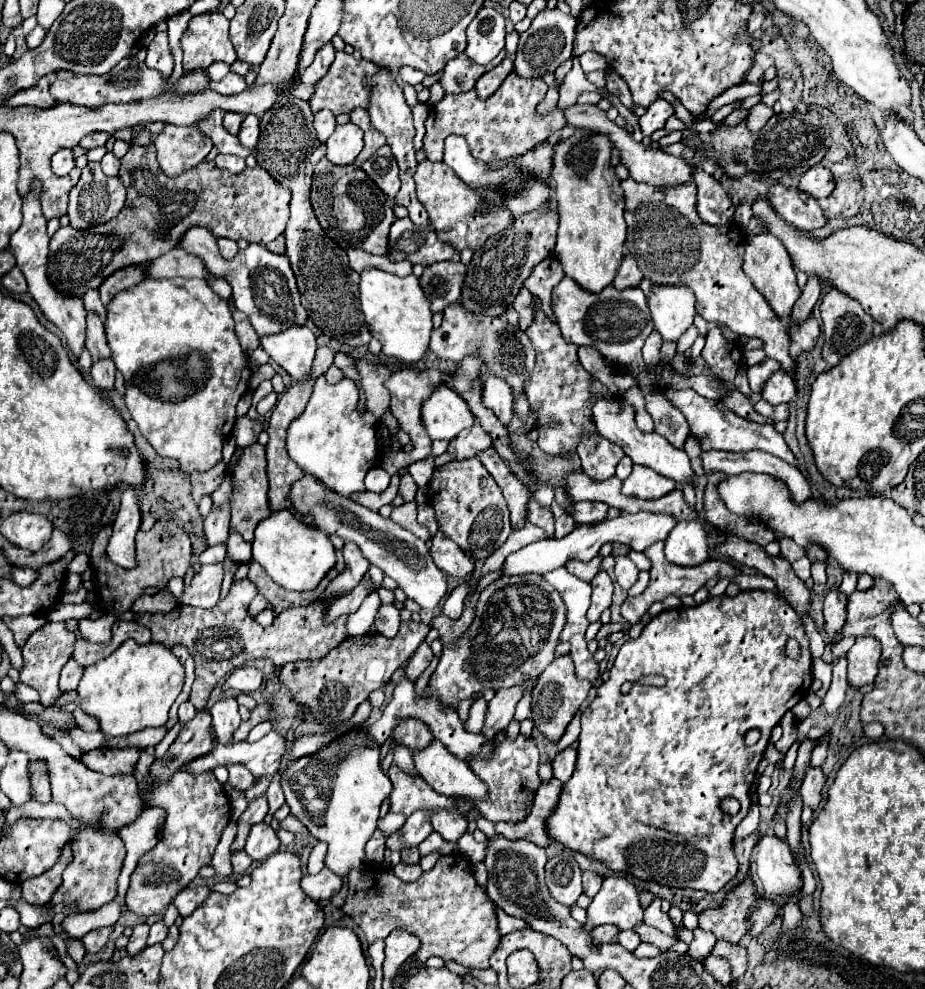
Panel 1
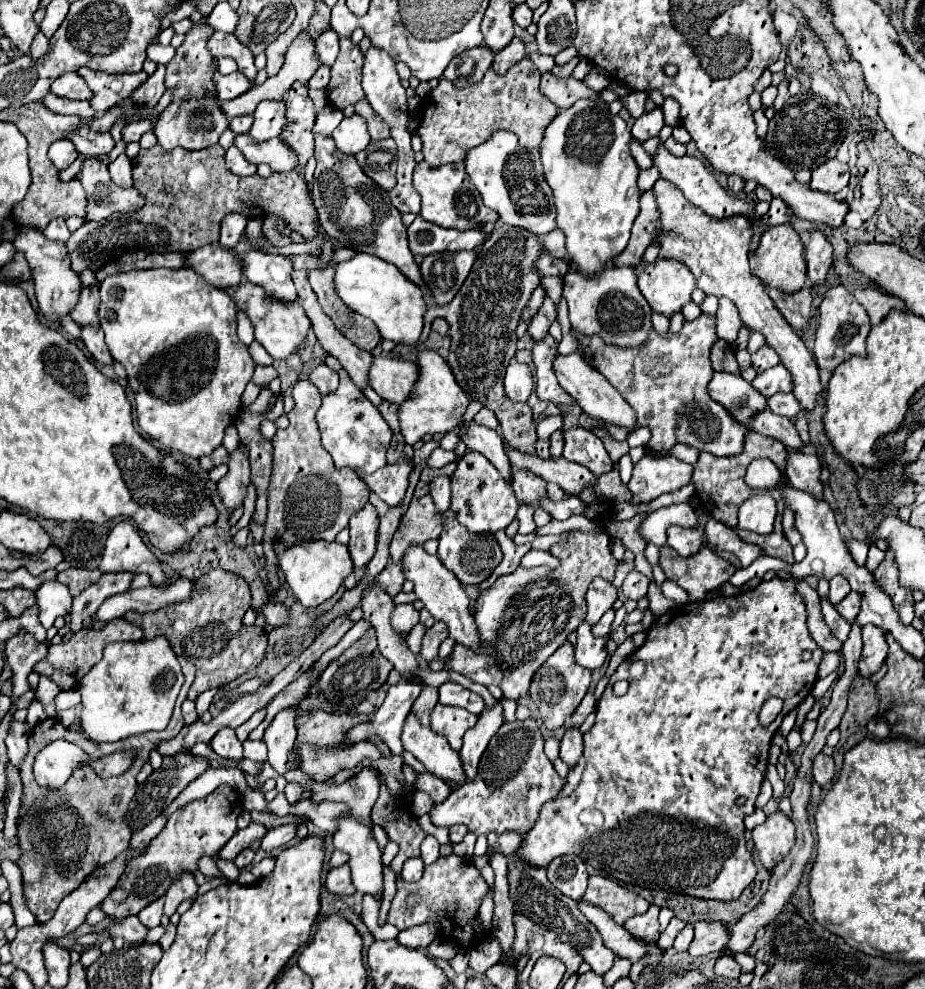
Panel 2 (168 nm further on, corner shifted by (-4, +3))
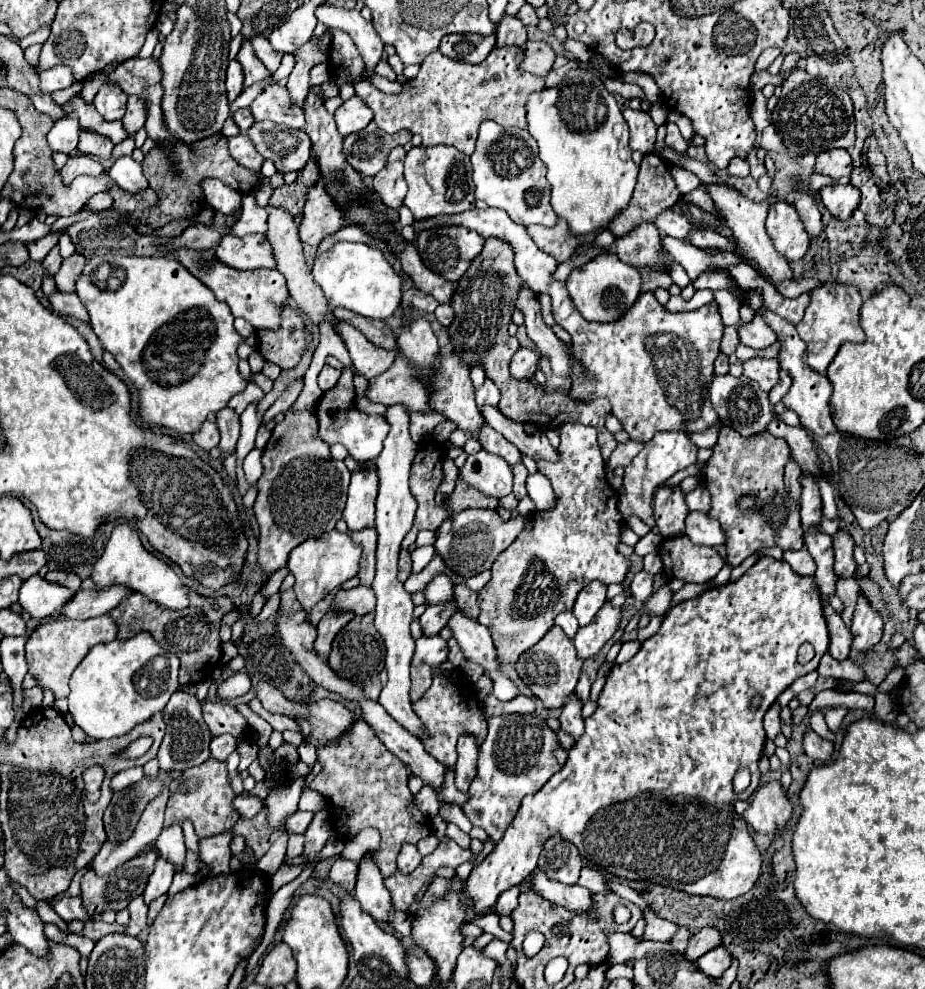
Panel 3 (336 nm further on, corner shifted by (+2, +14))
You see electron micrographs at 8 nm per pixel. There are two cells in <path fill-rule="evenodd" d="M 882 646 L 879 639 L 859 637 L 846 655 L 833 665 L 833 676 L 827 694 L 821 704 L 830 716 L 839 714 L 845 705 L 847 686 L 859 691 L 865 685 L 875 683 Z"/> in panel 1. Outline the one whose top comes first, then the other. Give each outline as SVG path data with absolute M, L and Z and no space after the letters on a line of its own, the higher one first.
M859 637L846 654L847 680L851 688L859 691L865 685L875 683L882 646L879 639Z
M846 655L841 657L833 665L833 679L827 690L827 694L822 699L821 706L825 709L824 712L832 717L839 714L840 708L845 705L845 692L847 692L847 686L849 686L847 680L847 665Z

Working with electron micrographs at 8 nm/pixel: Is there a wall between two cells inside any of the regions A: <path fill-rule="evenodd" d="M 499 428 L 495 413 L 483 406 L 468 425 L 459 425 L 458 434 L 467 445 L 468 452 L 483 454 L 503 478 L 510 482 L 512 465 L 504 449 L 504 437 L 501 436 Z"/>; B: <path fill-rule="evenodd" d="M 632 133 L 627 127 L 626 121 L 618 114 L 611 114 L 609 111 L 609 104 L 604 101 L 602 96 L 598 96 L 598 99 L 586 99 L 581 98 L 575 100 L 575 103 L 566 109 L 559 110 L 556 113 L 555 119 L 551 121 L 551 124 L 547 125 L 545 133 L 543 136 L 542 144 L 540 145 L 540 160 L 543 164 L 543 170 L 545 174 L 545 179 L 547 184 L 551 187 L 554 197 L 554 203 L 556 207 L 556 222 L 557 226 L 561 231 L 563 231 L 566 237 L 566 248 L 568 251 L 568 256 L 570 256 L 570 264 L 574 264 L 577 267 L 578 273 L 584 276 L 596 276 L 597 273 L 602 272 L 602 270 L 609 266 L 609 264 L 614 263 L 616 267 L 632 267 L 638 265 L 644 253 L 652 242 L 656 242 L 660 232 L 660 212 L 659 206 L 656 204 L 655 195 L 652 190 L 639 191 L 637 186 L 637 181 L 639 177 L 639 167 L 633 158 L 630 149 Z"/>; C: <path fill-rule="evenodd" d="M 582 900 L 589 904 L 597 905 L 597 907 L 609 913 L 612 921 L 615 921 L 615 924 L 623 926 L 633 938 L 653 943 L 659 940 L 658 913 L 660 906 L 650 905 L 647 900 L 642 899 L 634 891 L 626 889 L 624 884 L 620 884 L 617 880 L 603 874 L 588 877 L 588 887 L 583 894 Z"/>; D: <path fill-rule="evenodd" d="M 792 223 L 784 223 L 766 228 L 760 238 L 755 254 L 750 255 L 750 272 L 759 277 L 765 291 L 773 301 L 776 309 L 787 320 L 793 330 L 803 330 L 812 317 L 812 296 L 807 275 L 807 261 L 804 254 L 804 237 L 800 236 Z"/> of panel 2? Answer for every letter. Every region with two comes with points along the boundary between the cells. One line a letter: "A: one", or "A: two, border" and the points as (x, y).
A: two, border (472, 421), (485, 426), (498, 430)
B: two, border (641, 192), (639, 212), (632, 223), (630, 236), (613, 262)
C: two, border (650, 905), (644, 912), (627, 918), (622, 923), (623, 925)
D: two, border (763, 282), (765, 281), (785, 292), (792, 292), (807, 285)

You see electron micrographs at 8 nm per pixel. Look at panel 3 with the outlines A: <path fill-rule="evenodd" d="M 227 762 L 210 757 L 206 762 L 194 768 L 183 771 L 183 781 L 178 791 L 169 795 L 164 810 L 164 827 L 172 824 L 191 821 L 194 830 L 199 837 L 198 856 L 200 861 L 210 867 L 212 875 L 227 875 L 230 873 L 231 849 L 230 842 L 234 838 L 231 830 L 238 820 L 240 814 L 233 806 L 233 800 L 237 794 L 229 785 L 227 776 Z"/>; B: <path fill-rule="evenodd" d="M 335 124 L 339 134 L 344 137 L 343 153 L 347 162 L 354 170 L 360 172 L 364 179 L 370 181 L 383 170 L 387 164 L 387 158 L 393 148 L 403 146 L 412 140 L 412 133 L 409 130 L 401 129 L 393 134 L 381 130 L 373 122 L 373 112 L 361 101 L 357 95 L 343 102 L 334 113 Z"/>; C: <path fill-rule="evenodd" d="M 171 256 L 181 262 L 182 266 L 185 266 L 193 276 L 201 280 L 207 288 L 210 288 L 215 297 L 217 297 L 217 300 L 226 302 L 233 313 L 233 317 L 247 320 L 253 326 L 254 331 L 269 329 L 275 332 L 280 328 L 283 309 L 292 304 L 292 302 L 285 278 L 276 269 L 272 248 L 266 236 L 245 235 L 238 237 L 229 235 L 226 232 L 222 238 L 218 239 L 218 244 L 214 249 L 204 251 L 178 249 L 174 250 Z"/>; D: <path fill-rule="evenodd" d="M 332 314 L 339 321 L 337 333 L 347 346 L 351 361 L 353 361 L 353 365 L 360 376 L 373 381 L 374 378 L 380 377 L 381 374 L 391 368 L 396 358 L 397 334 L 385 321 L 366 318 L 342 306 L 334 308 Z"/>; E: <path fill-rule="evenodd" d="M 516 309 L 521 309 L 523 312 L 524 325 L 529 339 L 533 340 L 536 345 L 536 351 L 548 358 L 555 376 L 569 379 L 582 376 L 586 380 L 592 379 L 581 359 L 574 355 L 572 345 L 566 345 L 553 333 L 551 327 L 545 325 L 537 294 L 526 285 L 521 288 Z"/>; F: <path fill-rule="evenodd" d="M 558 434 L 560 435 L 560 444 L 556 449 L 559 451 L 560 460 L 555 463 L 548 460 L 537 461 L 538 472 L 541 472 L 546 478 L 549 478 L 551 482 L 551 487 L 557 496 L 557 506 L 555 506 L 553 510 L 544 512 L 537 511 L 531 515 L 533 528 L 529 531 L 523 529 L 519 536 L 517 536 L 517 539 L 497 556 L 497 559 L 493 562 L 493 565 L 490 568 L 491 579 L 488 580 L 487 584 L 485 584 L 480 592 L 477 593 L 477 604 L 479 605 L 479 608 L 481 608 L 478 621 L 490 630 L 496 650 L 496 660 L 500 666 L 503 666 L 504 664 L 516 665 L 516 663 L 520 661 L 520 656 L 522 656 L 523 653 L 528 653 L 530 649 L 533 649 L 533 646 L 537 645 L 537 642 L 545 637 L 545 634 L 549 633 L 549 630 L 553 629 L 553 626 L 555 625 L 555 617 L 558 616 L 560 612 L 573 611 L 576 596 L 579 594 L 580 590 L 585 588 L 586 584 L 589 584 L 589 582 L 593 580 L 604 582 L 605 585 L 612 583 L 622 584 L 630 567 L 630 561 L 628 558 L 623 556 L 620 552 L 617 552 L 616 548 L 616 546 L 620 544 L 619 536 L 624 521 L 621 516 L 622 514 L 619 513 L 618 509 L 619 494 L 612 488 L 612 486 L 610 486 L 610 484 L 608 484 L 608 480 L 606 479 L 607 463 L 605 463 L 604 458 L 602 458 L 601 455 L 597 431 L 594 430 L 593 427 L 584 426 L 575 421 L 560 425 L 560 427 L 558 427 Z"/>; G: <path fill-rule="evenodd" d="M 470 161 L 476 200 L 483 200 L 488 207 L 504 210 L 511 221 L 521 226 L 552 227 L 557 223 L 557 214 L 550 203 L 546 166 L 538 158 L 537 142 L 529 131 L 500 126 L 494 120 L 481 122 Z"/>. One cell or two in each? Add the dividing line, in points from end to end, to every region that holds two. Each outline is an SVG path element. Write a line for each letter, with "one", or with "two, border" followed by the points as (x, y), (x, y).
A: two, border (229, 831), (222, 831), (200, 839)
B: two, border (372, 121), (358, 131), (349, 133), (344, 137)
C: two, border (214, 249), (213, 253), (218, 261), (235, 269), (246, 270), (257, 267), (275, 269)
D: two, border (339, 322), (349, 323), (371, 342), (395, 351)
E: one
F: one
G: one

